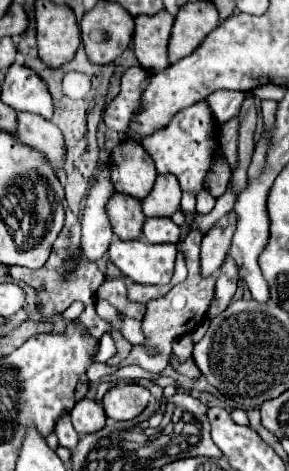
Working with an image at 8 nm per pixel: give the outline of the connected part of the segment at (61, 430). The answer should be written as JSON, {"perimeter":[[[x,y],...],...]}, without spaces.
{"perimeter":[[[62,416],[60,422],[56,422],[56,436],[58,436],[58,440],[60,440],[60,446],[66,446],[66,448],[70,448],[70,450],[76,448],[76,438],[78,438],[78,434],[76,434],[76,430],[74,430],[68,416]]]}

